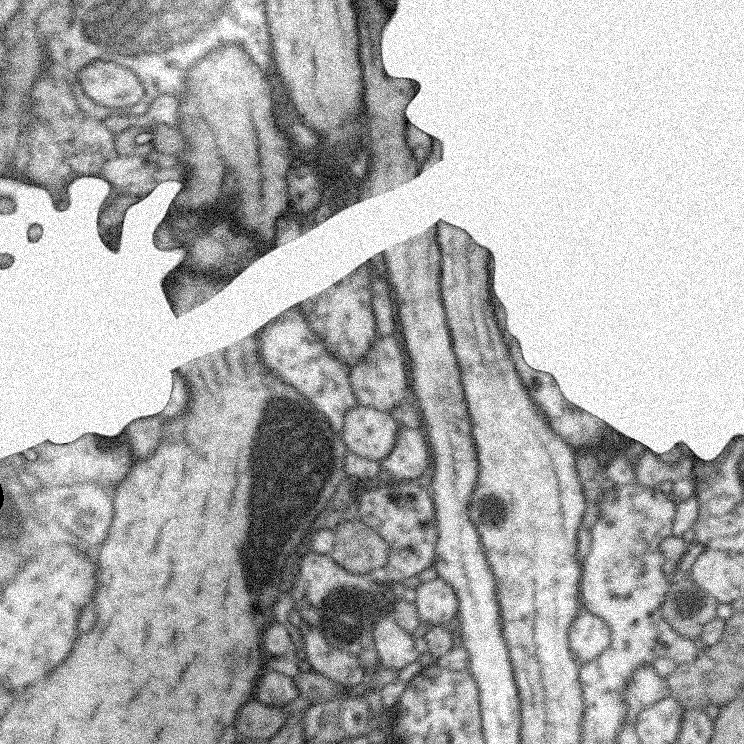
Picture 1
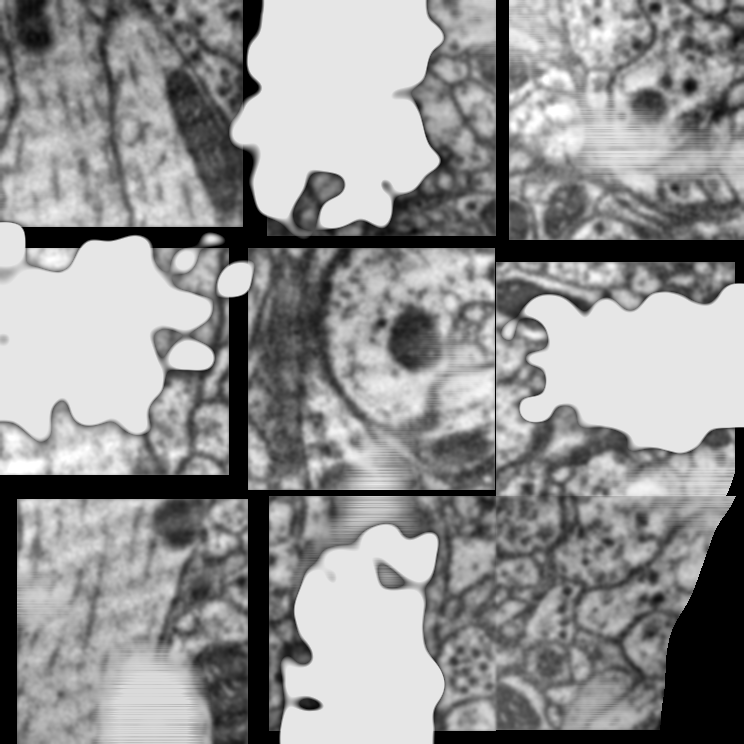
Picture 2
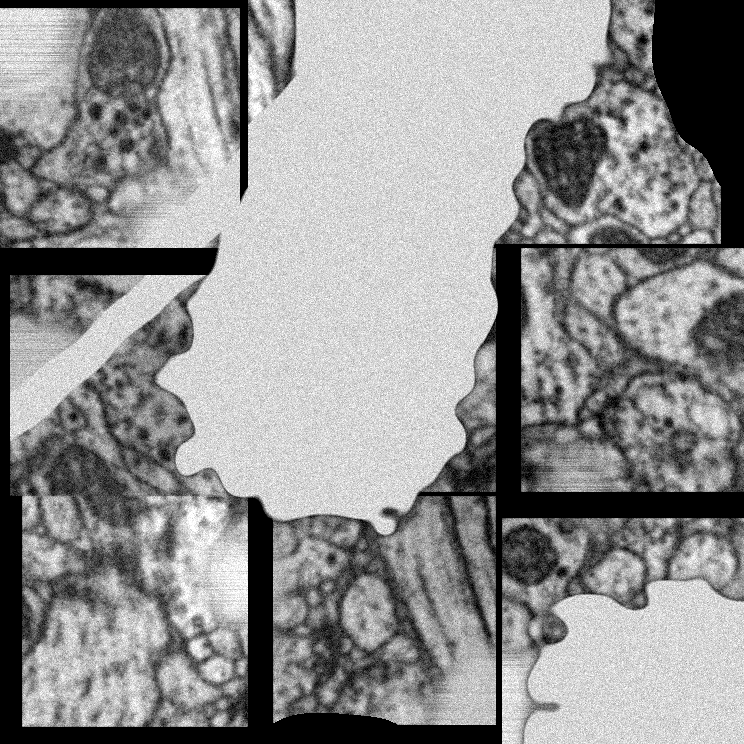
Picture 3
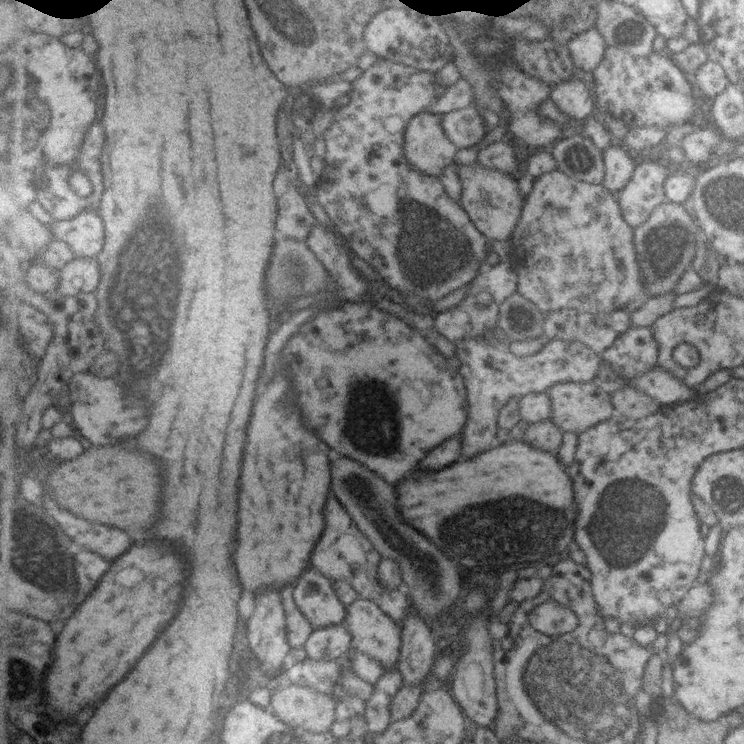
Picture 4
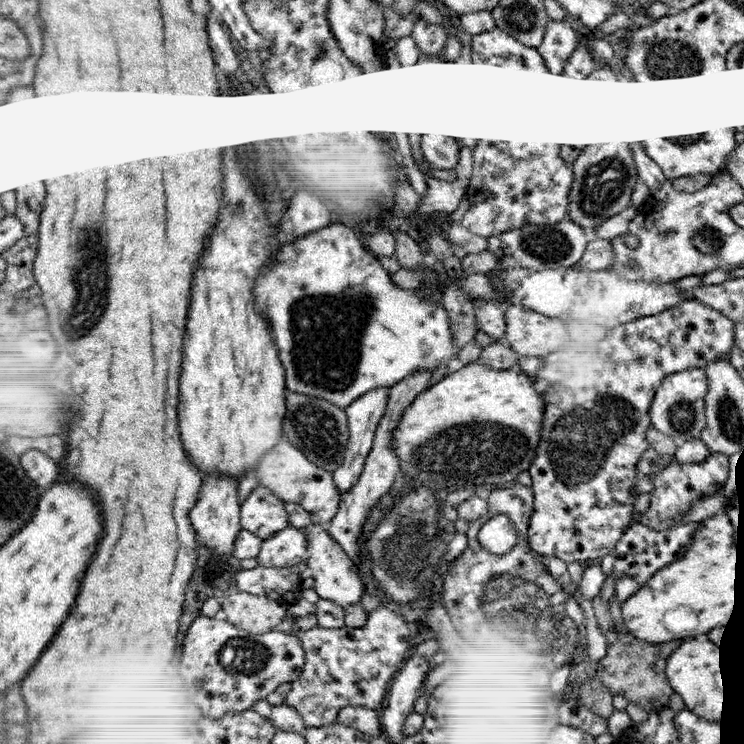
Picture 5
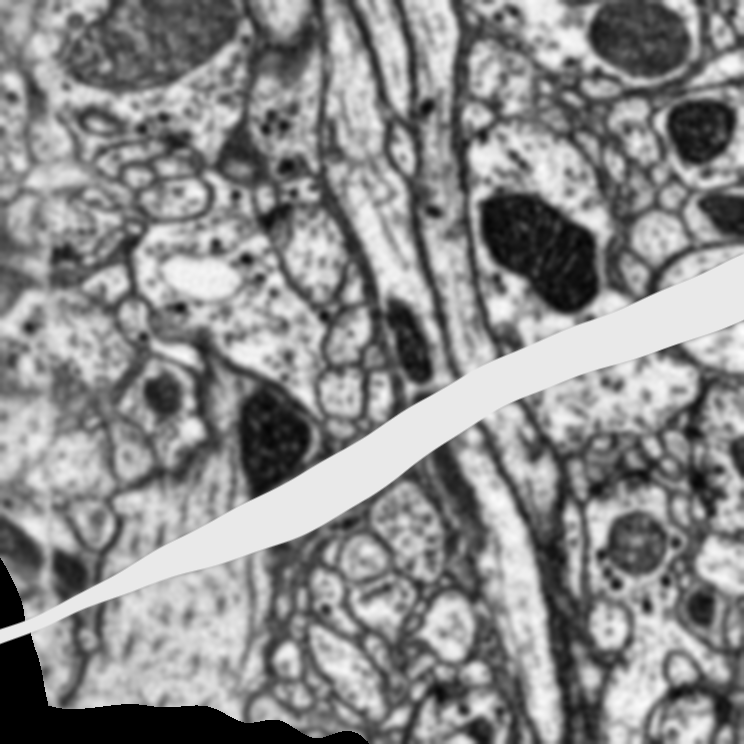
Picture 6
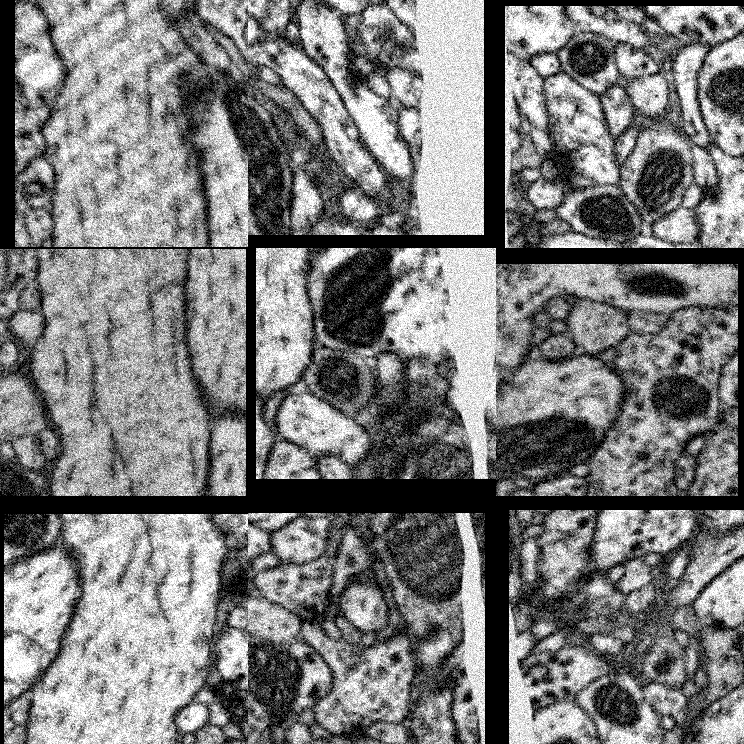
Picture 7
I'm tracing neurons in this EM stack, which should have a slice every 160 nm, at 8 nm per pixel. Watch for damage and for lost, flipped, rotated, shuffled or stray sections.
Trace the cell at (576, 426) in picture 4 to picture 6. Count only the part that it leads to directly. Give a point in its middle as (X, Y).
(657, 236)

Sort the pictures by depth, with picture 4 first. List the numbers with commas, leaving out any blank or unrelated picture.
4, 5, 7, 2, 1, 6, 3

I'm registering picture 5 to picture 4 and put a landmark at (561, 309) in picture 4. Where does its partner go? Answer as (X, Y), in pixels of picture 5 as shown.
(506, 235)

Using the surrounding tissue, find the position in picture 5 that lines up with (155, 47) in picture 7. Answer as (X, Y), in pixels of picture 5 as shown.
(144, 7)

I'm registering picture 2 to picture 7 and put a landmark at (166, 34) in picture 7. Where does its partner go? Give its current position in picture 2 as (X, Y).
(114, 32)

